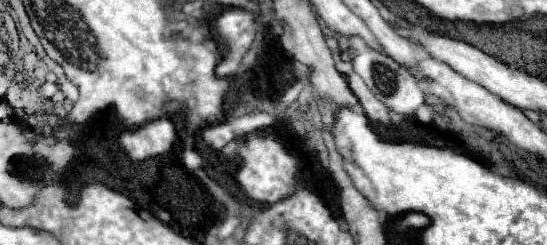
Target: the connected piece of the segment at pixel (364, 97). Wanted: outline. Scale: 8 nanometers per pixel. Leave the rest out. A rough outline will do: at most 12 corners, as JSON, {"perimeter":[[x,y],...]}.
{"perimeter":[[335,38],[327,46],[371,124],[391,126],[389,110],[355,74],[353,60],[341,62]]}

